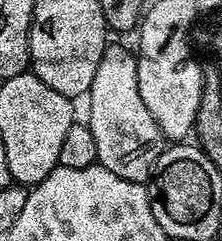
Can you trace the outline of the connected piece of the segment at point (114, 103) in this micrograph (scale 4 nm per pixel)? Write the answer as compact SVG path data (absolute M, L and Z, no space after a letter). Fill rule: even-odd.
M106 45L103 60L99 60L99 69L95 71L95 80L91 80L91 88L87 95L89 101L87 124L91 128L91 136L95 136L95 152L100 166L107 168L107 172L115 172L115 176L123 176L123 180L145 184L150 181L157 158L163 149L161 129L159 124L155 124L155 116L147 112L147 104L143 104L143 96L139 96L136 53L130 47L128 50L125 46L113 45Z

